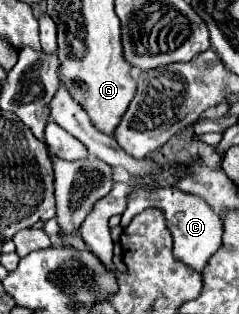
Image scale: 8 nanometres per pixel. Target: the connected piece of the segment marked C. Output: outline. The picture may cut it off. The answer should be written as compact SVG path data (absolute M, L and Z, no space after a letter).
M158 188L158 190L136 190L130 200L128 200L128 208L122 214L122 226L126 226L138 212L142 212L144 208L160 208L166 214L166 222L168 228L172 232L174 238L174 256L176 260L180 260L182 264L186 264L188 268L192 268L194 272L202 274L210 256L220 248L222 244L222 222L216 216L216 212L202 200L196 198L192 194L184 194L178 188Z

